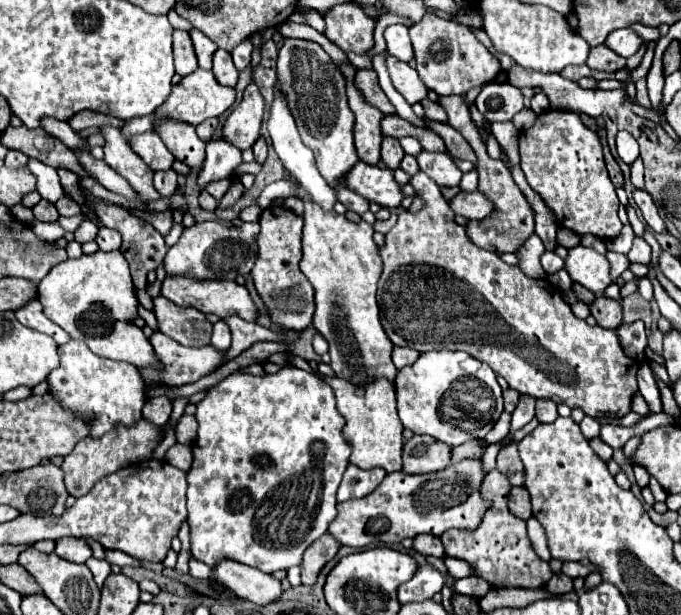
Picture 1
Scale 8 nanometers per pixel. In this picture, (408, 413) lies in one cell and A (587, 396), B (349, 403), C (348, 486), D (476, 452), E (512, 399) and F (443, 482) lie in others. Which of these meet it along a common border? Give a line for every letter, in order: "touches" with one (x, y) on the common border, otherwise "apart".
A: touches (476, 358)
B: touches (396, 407)
C: apart
D: touches (467, 441)
E: touches (502, 401)
F: apart

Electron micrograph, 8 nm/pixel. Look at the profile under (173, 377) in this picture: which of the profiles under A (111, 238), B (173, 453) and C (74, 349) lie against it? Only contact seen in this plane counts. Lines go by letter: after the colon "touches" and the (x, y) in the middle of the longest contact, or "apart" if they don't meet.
A: apart
B: apart
C: touches (142, 377)

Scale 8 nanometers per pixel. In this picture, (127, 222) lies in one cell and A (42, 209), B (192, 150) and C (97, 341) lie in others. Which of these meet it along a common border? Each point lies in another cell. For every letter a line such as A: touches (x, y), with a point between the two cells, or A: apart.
A: apart
B: apart
C: touches (131, 276)

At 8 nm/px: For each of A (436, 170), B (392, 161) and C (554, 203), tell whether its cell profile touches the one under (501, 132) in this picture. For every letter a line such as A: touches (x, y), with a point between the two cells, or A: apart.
A: apart
B: apart
C: touches (518, 149)

